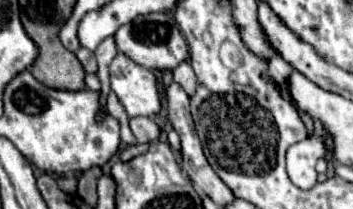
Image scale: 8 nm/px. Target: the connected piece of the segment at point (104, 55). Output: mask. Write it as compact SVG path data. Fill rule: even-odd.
M110 36L106 38L94 52L98 64L98 78L100 78L100 82L102 82L102 98L100 98L102 104L104 104L104 100L106 100L106 94L110 92L109 65L112 58L118 53L116 44L114 43L114 37Z

